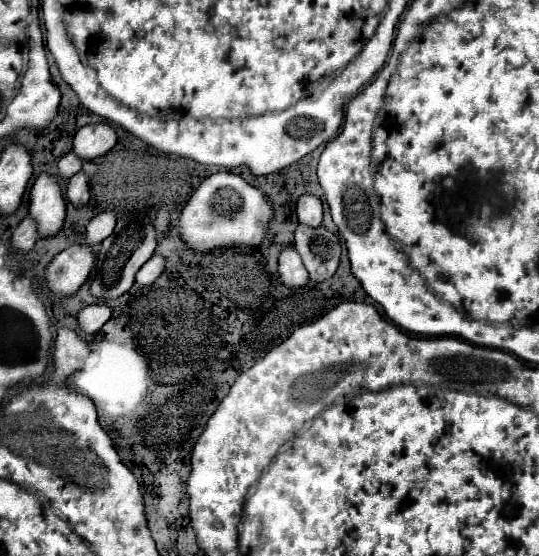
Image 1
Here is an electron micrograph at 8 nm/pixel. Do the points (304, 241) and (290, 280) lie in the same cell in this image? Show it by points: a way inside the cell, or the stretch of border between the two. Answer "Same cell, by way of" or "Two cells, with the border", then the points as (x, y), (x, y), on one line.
Two cells, with the border (292, 246), (295, 246), (295, 249), (299, 252), (299, 255), (303, 260), (303, 265), (305, 265), (307, 271), (309, 272), (310, 280)

